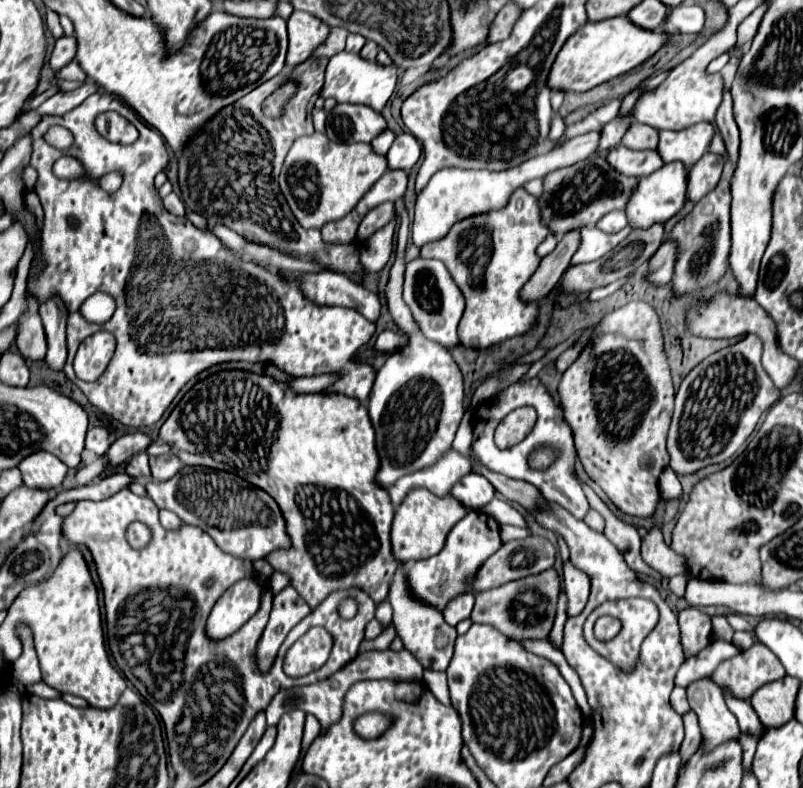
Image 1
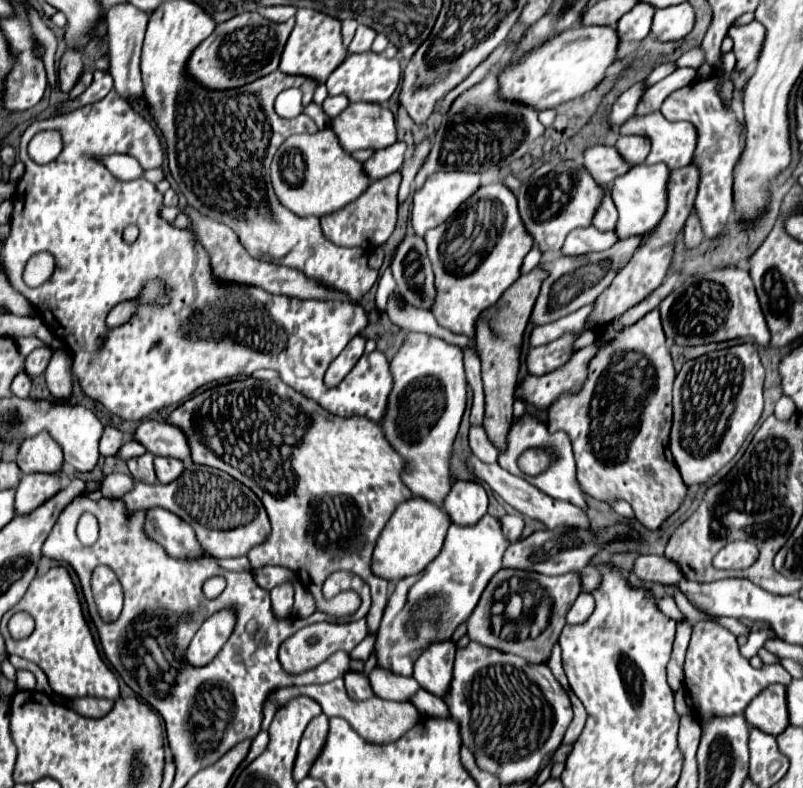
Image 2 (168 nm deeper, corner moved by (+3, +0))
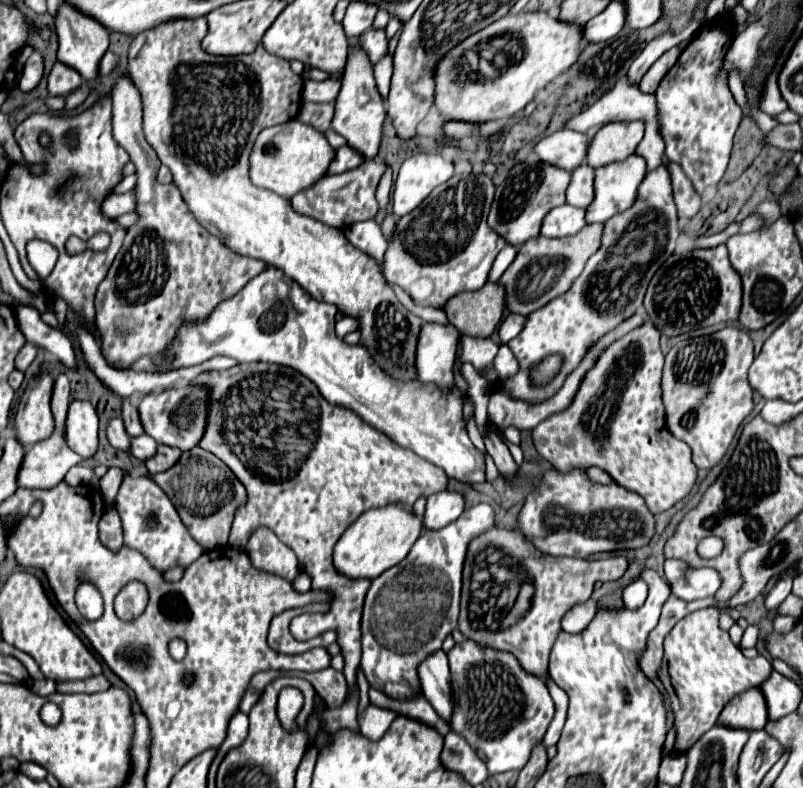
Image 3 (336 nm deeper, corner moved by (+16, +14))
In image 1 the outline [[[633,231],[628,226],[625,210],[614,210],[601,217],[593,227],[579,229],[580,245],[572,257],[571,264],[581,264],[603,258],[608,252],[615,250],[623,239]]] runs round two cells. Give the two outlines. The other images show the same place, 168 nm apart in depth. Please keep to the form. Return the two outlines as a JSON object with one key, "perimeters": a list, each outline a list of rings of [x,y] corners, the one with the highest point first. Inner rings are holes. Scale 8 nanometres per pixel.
{"perimeters":[[[[614,210],[601,217],[595,227],[600,229],[600,231],[605,231],[605,233],[616,233],[626,226],[628,226],[628,220],[625,210]]],[[[595,226],[582,227],[579,229],[580,245],[572,257],[571,264],[588,263],[603,258],[603,255],[615,250],[623,239],[628,238],[631,231],[633,230],[630,226],[616,233],[605,233]]]]}

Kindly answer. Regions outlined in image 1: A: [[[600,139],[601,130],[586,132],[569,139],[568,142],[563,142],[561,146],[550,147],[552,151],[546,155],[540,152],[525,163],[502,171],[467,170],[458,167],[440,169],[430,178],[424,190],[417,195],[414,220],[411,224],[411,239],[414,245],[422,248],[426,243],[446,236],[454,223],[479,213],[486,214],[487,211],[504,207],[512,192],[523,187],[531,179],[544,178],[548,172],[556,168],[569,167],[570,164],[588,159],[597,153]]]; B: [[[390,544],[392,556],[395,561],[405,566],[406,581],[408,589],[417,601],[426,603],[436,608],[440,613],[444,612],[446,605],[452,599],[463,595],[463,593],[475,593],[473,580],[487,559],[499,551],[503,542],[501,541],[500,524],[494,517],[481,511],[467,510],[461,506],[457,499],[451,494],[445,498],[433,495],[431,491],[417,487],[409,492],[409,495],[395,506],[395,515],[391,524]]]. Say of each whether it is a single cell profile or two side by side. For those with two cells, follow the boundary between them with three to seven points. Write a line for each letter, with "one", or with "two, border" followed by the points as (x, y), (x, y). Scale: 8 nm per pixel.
A: one
B: two, border (469, 510), (447, 533), (445, 542), (439, 551), (430, 557), (410, 561), (405, 566)

